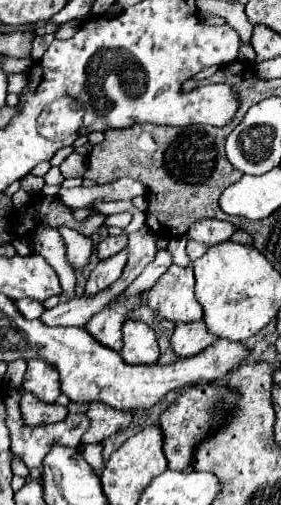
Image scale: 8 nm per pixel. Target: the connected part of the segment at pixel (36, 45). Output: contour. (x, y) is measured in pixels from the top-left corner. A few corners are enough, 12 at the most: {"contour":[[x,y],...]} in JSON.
{"contour":[[54,34],[34,38],[30,58],[40,60],[52,44]]}

